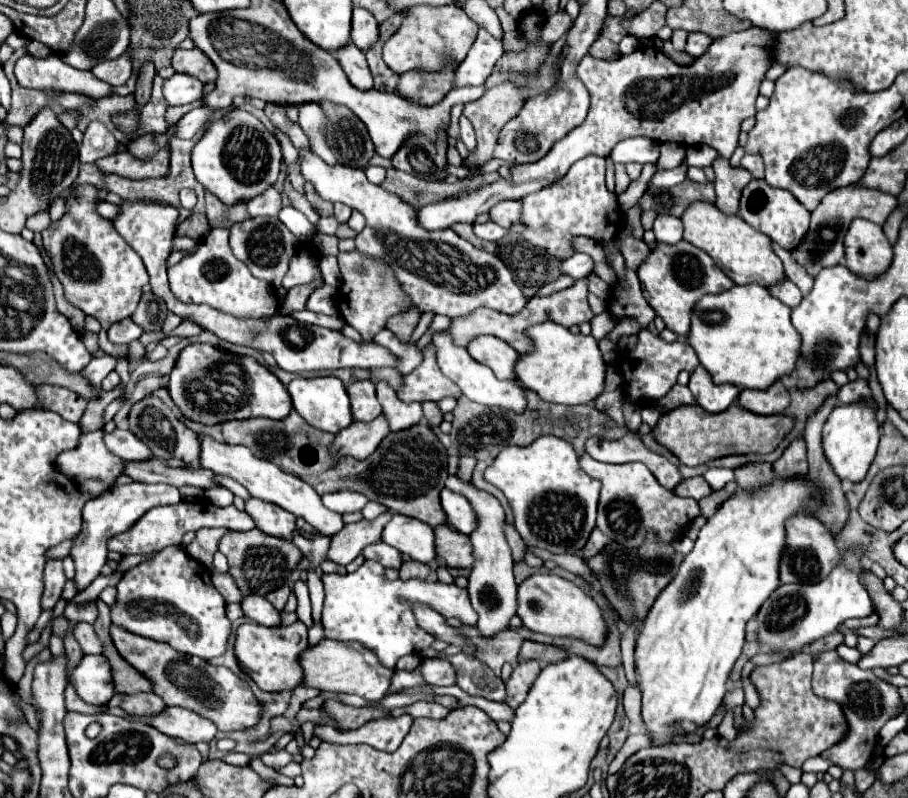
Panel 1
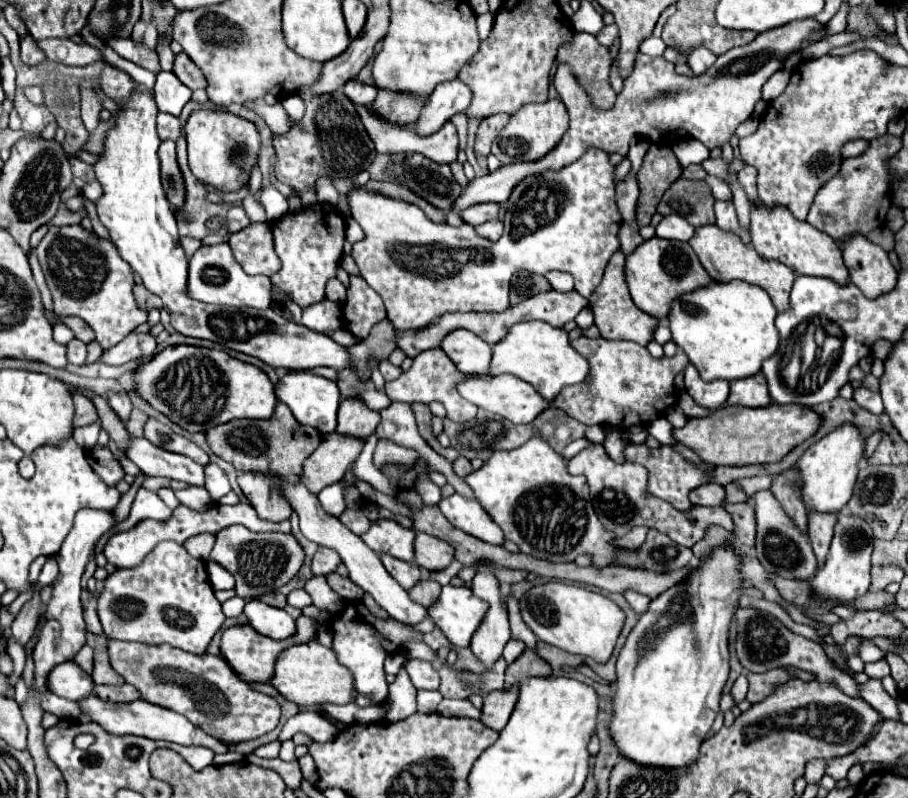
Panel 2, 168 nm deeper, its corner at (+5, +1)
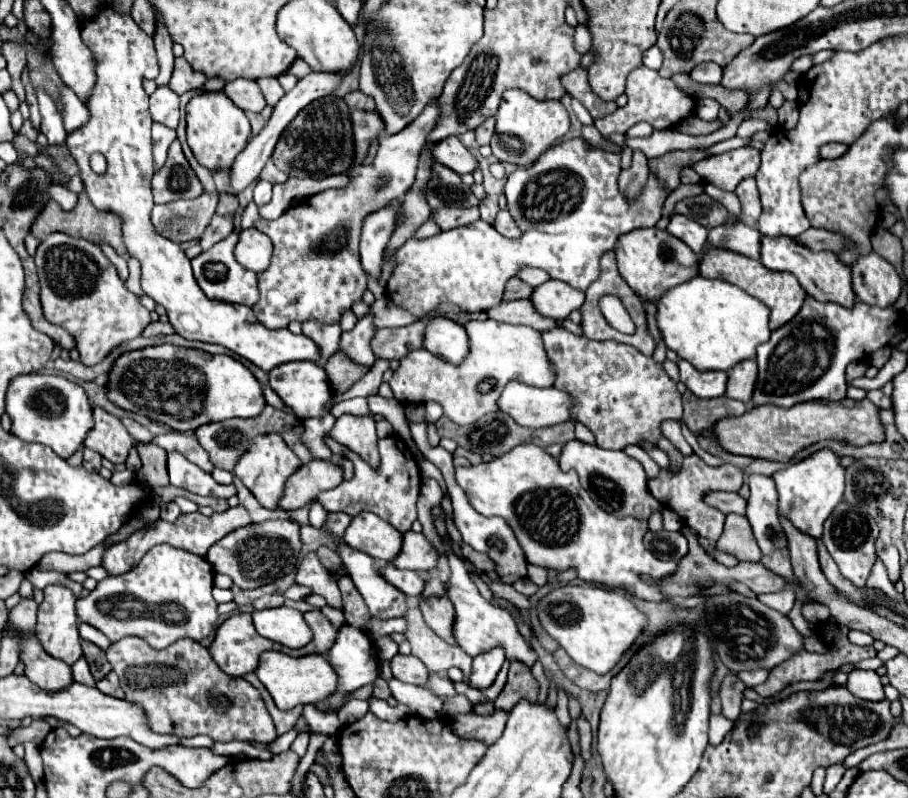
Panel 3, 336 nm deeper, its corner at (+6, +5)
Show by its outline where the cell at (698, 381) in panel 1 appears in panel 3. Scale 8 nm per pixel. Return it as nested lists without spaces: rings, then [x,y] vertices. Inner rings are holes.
[[[678,361],[680,367],[680,381],[686,383],[686,387],[702,399],[722,397],[726,393],[726,371],[698,371],[688,361]]]

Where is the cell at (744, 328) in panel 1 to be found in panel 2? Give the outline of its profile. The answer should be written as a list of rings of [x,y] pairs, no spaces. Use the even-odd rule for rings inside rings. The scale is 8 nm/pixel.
[[[745,281],[711,283],[679,295],[667,315],[671,339],[697,367],[703,381],[735,381],[761,371],[761,363],[777,351],[777,311],[761,287]]]

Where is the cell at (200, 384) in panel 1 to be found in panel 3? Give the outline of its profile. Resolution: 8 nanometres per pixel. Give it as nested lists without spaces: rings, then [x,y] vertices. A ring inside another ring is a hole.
[[[154,345],[118,357],[110,371],[108,397],[118,407],[140,413],[152,421],[162,421],[176,431],[196,431],[206,423],[224,421],[230,417],[254,417],[266,407],[260,381],[238,359],[230,355],[210,355],[200,349],[186,349],[176,345]]]

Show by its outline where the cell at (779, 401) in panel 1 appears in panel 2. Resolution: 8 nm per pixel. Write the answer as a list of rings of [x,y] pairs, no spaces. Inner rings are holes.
[[[757,373],[755,377],[745,377],[743,381],[733,381],[727,403],[741,405],[741,407],[767,407],[767,405],[771,405],[771,397],[769,397],[767,381],[765,381],[763,373]]]

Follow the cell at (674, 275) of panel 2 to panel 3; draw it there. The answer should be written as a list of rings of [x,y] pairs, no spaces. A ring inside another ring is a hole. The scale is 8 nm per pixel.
[[[656,227],[634,229],[622,235],[614,247],[614,253],[620,275],[630,285],[630,289],[642,297],[642,301],[658,301],[668,289],[698,275],[698,255],[694,255],[694,251],[684,241]]]

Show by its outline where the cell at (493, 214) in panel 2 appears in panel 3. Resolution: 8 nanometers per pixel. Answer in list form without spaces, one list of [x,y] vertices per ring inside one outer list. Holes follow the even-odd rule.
[[[446,207],[446,209],[434,211],[434,219],[440,225],[440,229],[446,231],[446,229],[454,229],[458,225],[470,225],[470,223],[478,221],[480,219],[480,211],[478,211],[478,207],[468,207],[468,209]]]

